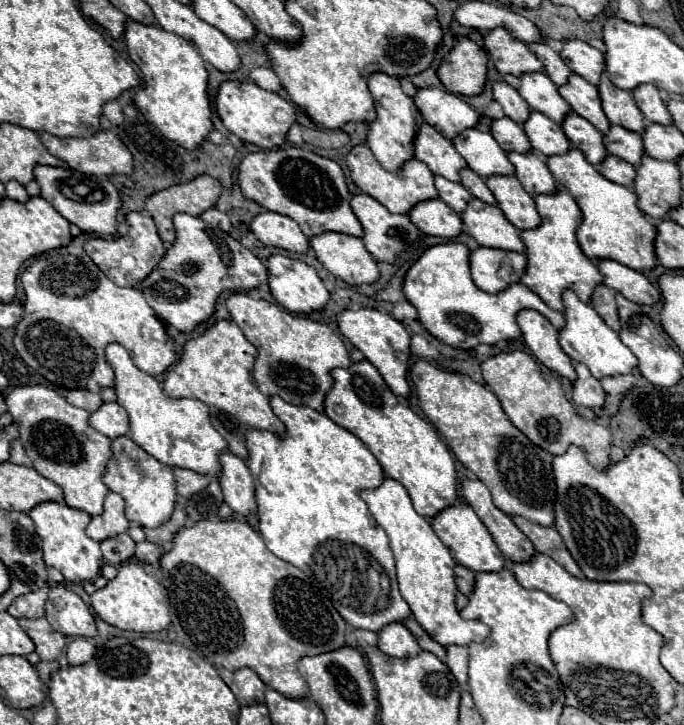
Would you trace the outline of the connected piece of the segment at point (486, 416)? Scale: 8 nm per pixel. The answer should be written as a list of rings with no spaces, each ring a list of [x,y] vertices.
[[[429,360],[413,362],[409,378],[415,386],[421,410],[441,432],[457,460],[489,488],[493,504],[505,514],[519,514],[531,522],[553,526],[553,456],[511,424],[497,396],[467,374],[443,370]]]

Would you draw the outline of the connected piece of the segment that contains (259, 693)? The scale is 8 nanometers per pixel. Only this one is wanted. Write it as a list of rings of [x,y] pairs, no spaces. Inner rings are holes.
[[[239,668],[233,672],[233,682],[229,684],[241,706],[249,706],[251,702],[263,702],[265,684],[251,668]]]

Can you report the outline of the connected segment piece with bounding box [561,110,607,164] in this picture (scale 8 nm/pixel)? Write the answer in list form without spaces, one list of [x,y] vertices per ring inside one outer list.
[[[573,110],[565,114],[561,128],[571,146],[583,150],[587,162],[599,164],[607,156],[607,150],[603,146],[603,134]]]

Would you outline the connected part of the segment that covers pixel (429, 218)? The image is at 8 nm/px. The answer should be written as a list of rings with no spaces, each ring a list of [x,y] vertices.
[[[431,198],[415,204],[407,216],[421,232],[429,236],[453,238],[463,228],[461,216],[455,210],[451,210],[441,198]]]

